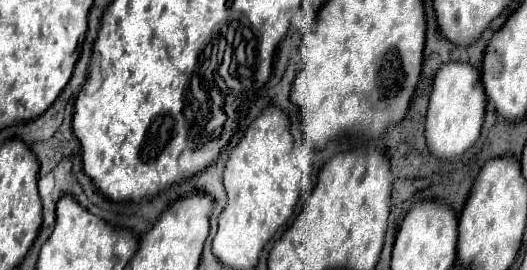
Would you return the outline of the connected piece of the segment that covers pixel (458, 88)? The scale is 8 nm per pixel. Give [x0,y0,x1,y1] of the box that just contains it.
[426,63,486,159]

